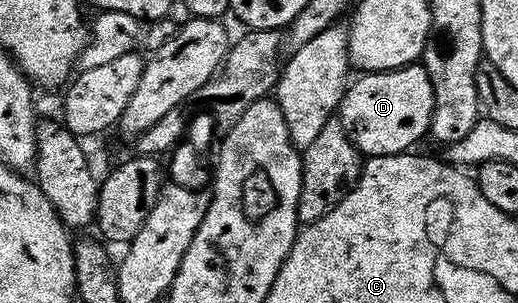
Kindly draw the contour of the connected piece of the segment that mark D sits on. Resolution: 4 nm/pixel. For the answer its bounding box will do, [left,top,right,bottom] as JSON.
[341,66,434,157]

